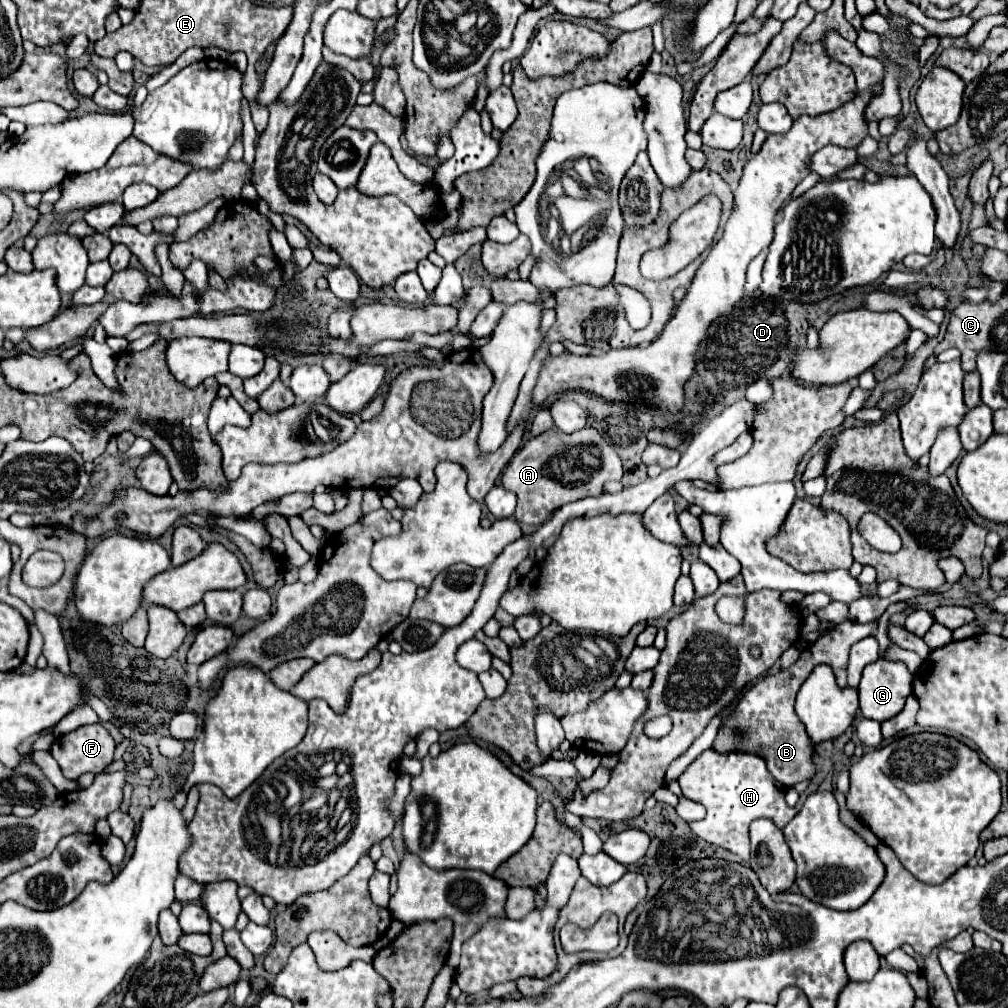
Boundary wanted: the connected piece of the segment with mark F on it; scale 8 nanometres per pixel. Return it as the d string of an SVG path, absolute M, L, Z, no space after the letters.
M102 723L84 725L58 737L50 753L66 779L78 779L82 773L100 773L114 761L114 739Z

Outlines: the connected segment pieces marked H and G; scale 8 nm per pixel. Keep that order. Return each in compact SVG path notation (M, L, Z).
M708 749L688 765L688 769L678 777L678 783L684 797L702 803L708 809L702 821L690 823L692 831L700 839L724 847L744 861L748 861L750 857L748 827L754 819L768 817L780 829L784 829L796 815L796 809L790 811L784 801L786 787L780 785L780 781L776 781L772 773L768 773L766 761L760 755L750 755L742 751L716 753L714 749Z
M878 659L866 665L858 693L862 715L882 723L904 709L906 697L912 693L912 675L900 661Z

